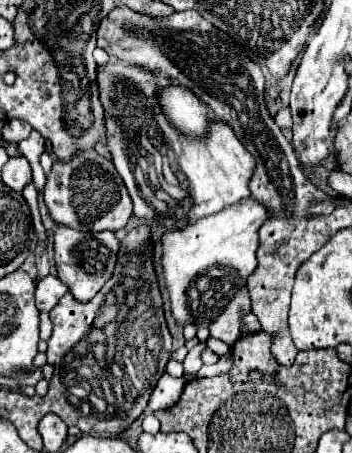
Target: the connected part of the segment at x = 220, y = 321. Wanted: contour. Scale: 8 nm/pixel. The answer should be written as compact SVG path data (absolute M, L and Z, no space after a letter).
M239 288L239 292L233 296L227 308L223 308L223 312L215 320L211 320L209 324L211 336L231 346L241 336L241 316L249 312L251 312L251 302L247 296L247 288Z

